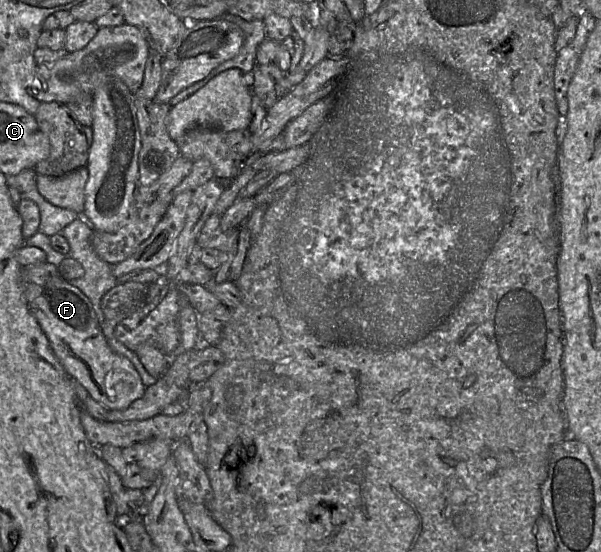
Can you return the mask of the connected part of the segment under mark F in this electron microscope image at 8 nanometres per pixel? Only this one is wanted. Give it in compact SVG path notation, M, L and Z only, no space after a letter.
M45 262L24 267L24 294L30 311L46 334L51 348L70 377L76 379L89 395L108 410L127 409L145 394L146 387L132 362L110 347L97 319L91 301L59 273L58 268Z

